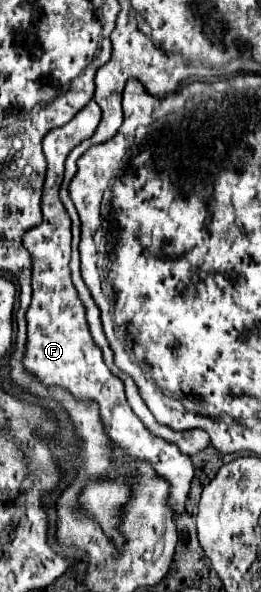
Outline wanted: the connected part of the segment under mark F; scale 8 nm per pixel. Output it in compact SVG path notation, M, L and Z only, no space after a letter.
M91 100L77 116L61 128L47 132L43 138L43 152L47 158L47 178L43 186L43 222L23 236L25 248L33 256L33 302L27 310L27 354L25 354L25 368L41 378L47 386L65 386L73 392L73 396L83 400L97 400L101 420L109 432L109 438L119 450L115 452L121 458L127 452L133 460L147 460L153 468L167 478L171 484L169 504L175 510L175 516L185 510L185 500L189 494L191 478L193 478L193 464L189 456L183 456L179 448L163 438L153 436L145 424L131 412L131 406L125 398L123 382L113 376L113 372L103 362L103 354L95 344L89 324L85 318L85 306L79 300L75 286L69 274L69 258L71 258L71 220L67 210L59 200L59 186L63 182L65 172L65 158L67 154L85 138L93 136L101 120L101 108L95 100Z

